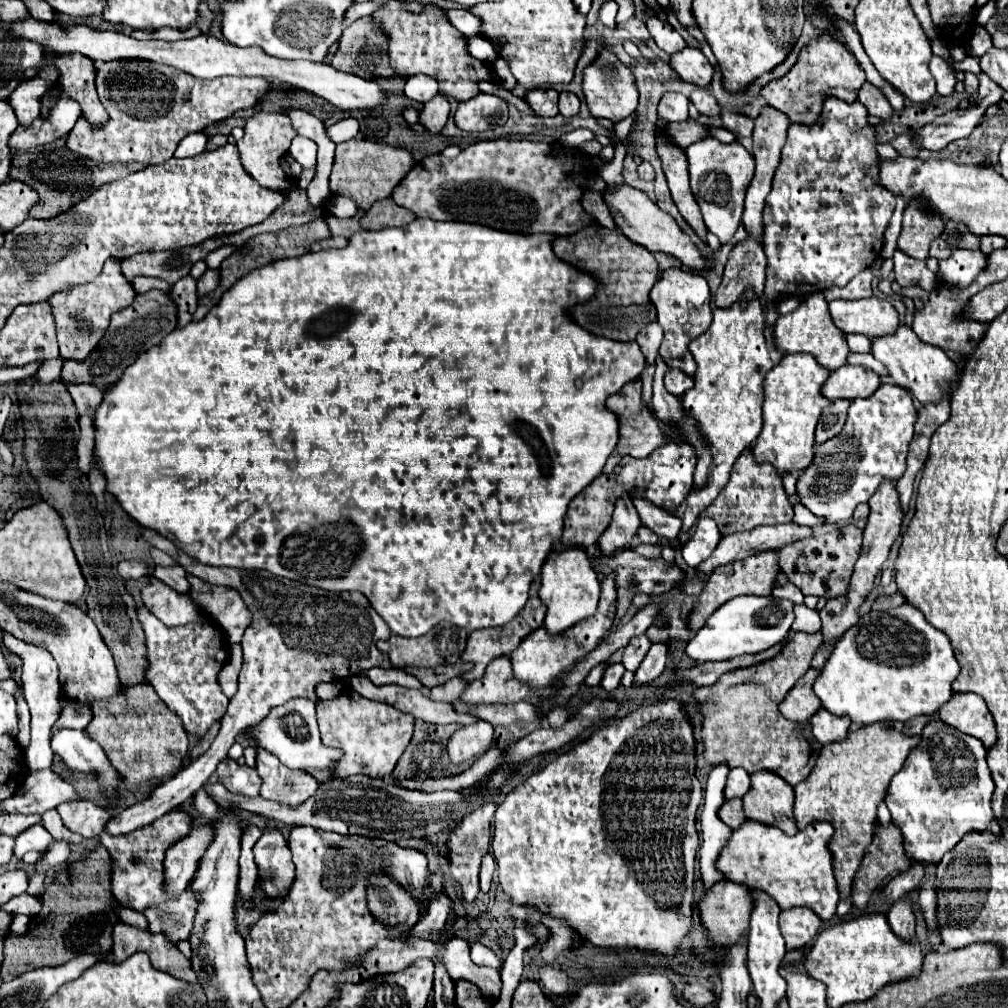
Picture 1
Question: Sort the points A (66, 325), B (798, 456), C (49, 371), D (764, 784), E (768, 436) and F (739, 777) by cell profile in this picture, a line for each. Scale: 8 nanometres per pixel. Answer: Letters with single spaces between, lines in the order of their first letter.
A
B E
C
D
F

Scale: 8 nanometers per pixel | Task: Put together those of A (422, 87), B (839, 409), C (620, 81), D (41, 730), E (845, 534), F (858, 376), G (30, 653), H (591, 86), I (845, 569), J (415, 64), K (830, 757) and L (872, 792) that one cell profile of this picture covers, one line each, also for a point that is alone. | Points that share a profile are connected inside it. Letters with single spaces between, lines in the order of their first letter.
A
B
C H
D G
E I
F
J
K L

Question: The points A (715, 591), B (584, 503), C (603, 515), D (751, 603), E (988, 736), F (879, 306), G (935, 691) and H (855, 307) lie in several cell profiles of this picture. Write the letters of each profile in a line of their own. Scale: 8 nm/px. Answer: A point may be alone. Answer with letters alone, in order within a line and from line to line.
A
B C
D
E
F H
G

